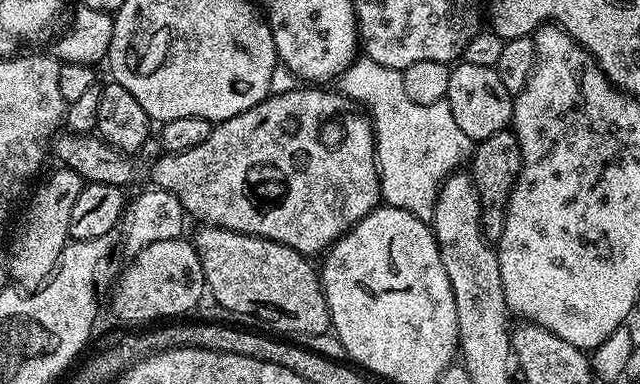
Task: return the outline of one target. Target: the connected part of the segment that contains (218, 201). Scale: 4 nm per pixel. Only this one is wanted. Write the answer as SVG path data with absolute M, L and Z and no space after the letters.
M296 86L288 92L269 94L257 106L228 120L218 121L212 127L209 138L205 138L205 142L201 142L201 146L193 146L193 150L184 152L163 154L159 159L150 161L150 183L154 187L169 190L169 194L173 194L177 198L177 202L181 202L184 213L188 217L196 216L197 219L203 220L199 222L204 225L281 242L308 258L315 258L315 255L318 257L320 254L326 253L327 249L336 240L340 240L353 224L361 222L361 218L368 216L374 208L380 207L381 197L379 194L379 168L375 165L375 132L371 129L371 117L367 115L366 111L361 110L360 105L343 95L342 92L338 90L326 92L323 88L326 87Z

